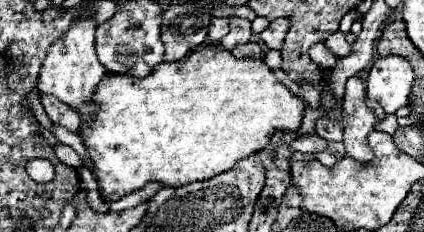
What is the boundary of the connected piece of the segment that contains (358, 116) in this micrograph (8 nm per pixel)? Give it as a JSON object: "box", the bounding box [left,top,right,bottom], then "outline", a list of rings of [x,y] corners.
{"box":[343,76,375,162],"outline":[[[353,76],[347,80],[343,96],[343,146],[357,162],[369,162],[373,150],[367,144],[367,134],[375,128],[375,112],[365,104],[363,80]]]}

